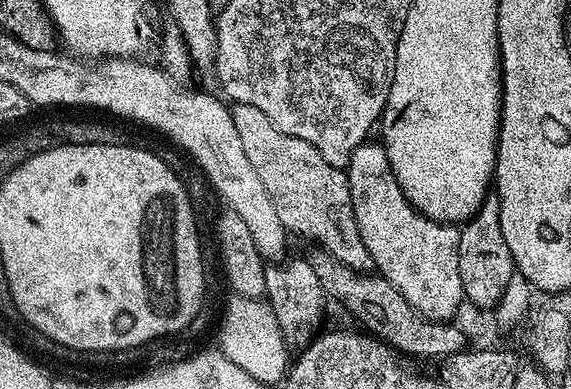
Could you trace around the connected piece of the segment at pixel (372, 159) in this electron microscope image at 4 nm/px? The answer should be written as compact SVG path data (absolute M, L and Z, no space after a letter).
M368 140L360 144L356 150L351 153L349 164L345 167L345 173L349 180L349 188L351 189L351 203L353 204L353 216L357 220L357 228L361 241L364 242L365 248L371 257L371 265L385 280L389 280L389 284L393 284L397 288L397 292L401 292L401 296L405 296L405 300L409 300L409 304L413 304L413 308L422 315L434 322L450 322L456 316L459 305L464 305L463 285L461 284L461 268L459 267L459 231L458 225L449 222L434 222L432 218L427 218L422 214L414 204L405 196L405 192L401 192L401 184L397 184L397 176L393 176L393 168L391 161L387 155L387 149L378 141Z

